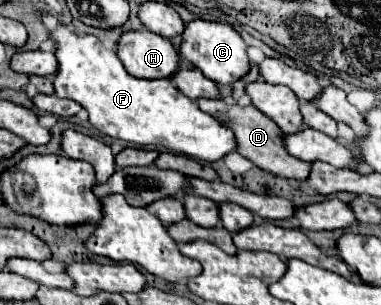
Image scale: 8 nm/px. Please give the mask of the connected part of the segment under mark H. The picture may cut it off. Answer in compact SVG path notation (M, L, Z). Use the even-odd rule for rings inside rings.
M148 29L124 33L118 43L118 57L126 71L140 79L168 79L180 69L180 55L170 39Z

